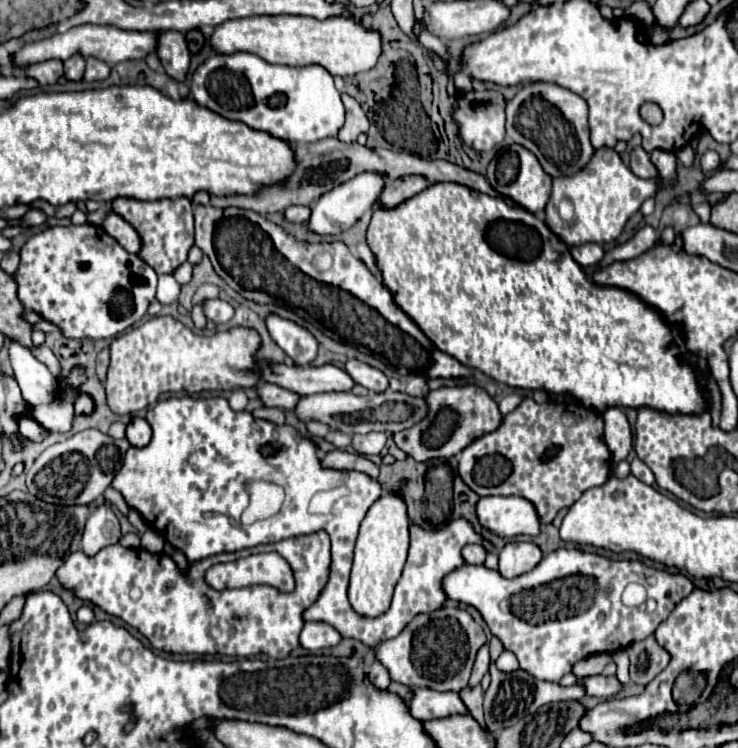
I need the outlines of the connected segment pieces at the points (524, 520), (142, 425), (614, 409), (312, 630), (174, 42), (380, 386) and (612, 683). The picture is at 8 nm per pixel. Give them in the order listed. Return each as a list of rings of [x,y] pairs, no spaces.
[[[486,496],[476,502],[478,522],[500,538],[540,534],[540,520],[530,502],[516,496]]]
[[[132,418],[130,420],[130,424],[126,428],[126,438],[132,446],[144,448],[150,442],[150,436],[152,436],[150,424],[144,418]]]
[[[610,406],[602,412],[604,438],[616,462],[624,460],[632,450],[632,430],[628,418],[620,406]]]
[[[306,622],[304,630],[300,634],[300,646],[306,650],[322,650],[332,648],[342,640],[336,628],[324,624],[324,622]]]
[[[174,30],[158,32],[156,50],[166,74],[170,74],[174,80],[184,80],[190,64],[190,52],[188,52],[184,34]]]
[[[348,360],[346,362],[346,372],[350,374],[350,378],[356,382],[356,384],[362,384],[364,388],[368,390],[374,390],[374,392],[384,392],[388,388],[388,378],[386,374],[382,374],[380,370],[360,362],[360,360]]]
[[[590,676],[584,680],[586,686],[586,694],[590,696],[598,696],[598,698],[610,698],[616,696],[622,690],[622,684],[616,676]]]

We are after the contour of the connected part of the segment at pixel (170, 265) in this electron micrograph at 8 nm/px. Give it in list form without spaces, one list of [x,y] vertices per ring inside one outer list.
[[[114,198],[112,210],[122,216],[140,236],[140,252],[138,256],[156,270],[156,274],[174,274],[174,270],[186,262],[188,252],[194,244],[194,216],[192,202],[188,198],[174,200],[156,200],[142,202],[134,198]]]

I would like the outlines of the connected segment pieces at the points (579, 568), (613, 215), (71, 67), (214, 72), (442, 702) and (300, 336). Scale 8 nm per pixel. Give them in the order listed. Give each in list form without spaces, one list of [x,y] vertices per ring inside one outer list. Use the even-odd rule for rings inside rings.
[[[560,548],[544,556],[534,570],[512,580],[500,576],[498,570],[464,564],[442,578],[442,590],[450,600],[474,606],[490,632],[516,654],[524,672],[538,680],[558,682],[574,662],[590,654],[614,654],[618,648],[654,634],[674,606],[694,590],[694,584],[682,574],[668,574],[638,560],[608,560]],[[630,582],[640,582],[648,592],[648,600],[636,608],[628,608],[620,600]],[[650,602],[654,608],[648,610]]]
[[[600,148],[592,156],[592,162],[572,178],[556,178],[552,182],[552,196],[546,206],[546,226],[566,244],[566,246],[582,246],[588,242],[604,244],[616,240],[628,218],[636,214],[646,198],[654,198],[658,194],[660,186],[656,180],[642,180],[632,174],[632,170],[620,160],[618,152],[612,148]],[[568,198],[574,204],[574,218],[570,222],[564,222],[558,216],[558,204],[560,200]]]
[[[68,58],[68,62],[64,62],[66,80],[82,80],[84,62],[86,62],[84,58]]]
[[[214,54],[192,74],[190,92],[198,106],[220,114],[226,120],[244,122],[252,130],[268,132],[284,142],[318,142],[322,138],[336,136],[344,124],[344,104],[340,100],[340,92],[334,88],[332,76],[322,66],[278,66],[264,62],[254,54]]]
[[[414,688],[408,706],[410,706],[410,714],[416,720],[446,718],[448,714],[468,712],[458,694],[440,694],[438,690],[428,690],[428,688]]]
[[[270,314],[266,318],[266,326],[272,340],[294,360],[296,366],[304,368],[304,366],[310,366],[310,362],[314,362],[318,352],[318,342],[308,330],[276,314]]]

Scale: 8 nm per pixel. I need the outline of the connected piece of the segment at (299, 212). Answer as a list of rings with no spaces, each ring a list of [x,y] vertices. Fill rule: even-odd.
[[[290,206],[286,208],[286,218],[290,222],[308,222],[312,208],[310,206]]]

